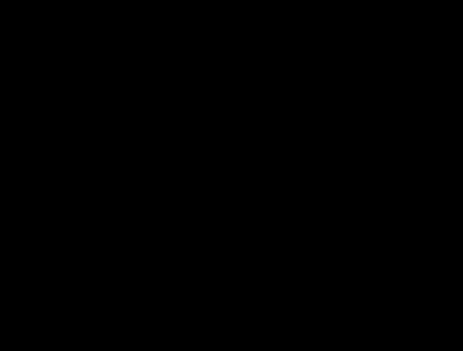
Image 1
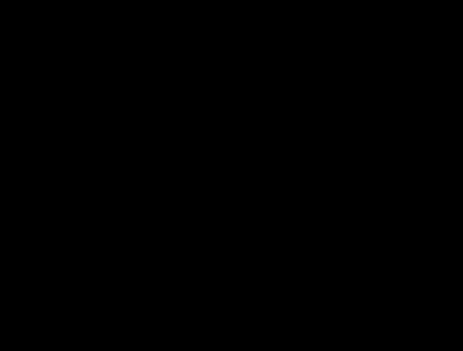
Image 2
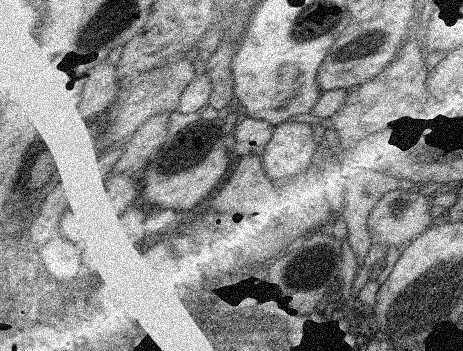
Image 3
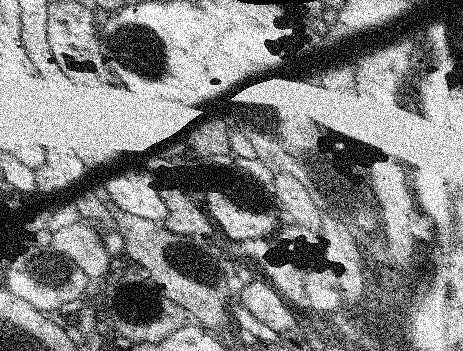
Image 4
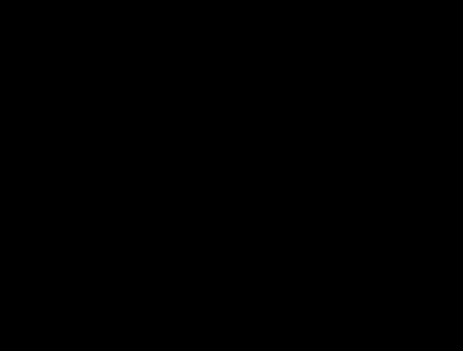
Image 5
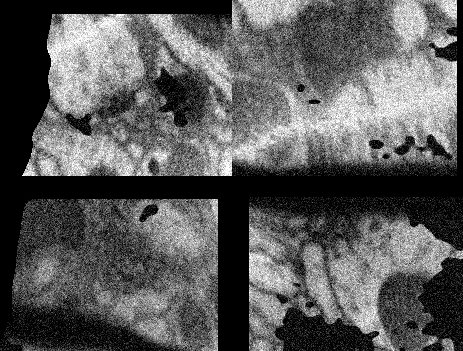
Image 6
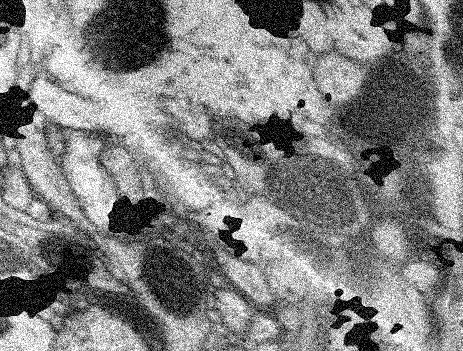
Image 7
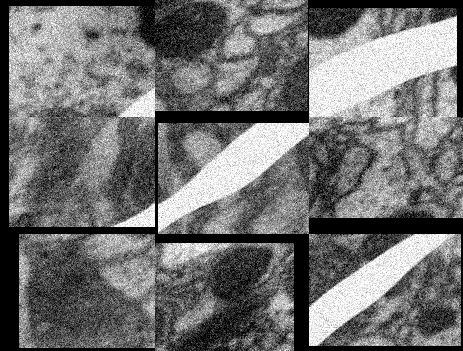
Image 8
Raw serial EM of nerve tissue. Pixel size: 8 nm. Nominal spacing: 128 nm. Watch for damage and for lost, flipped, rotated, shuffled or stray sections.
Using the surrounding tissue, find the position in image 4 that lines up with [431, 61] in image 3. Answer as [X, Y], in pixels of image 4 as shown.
[32, 153]

